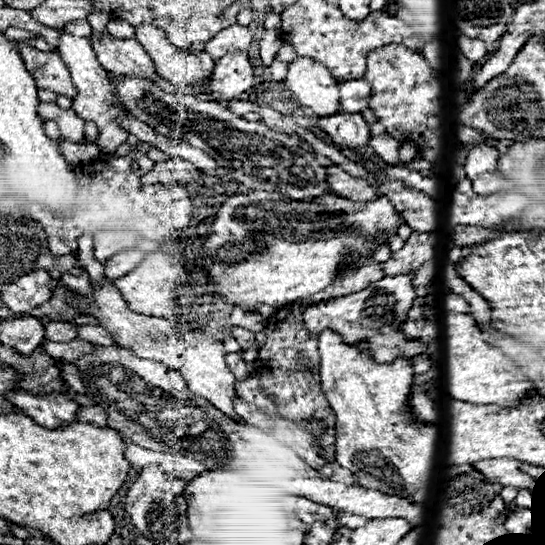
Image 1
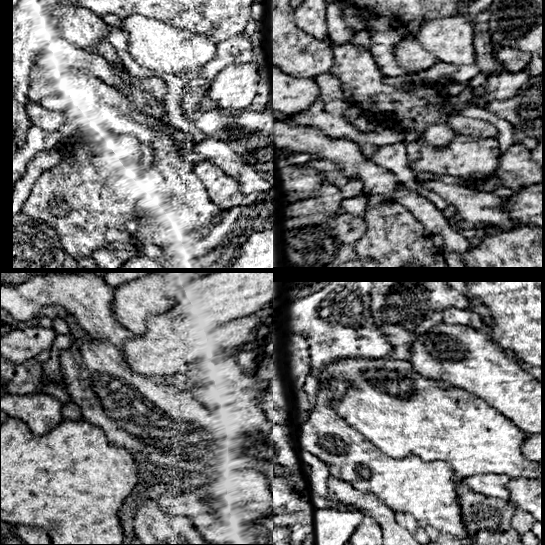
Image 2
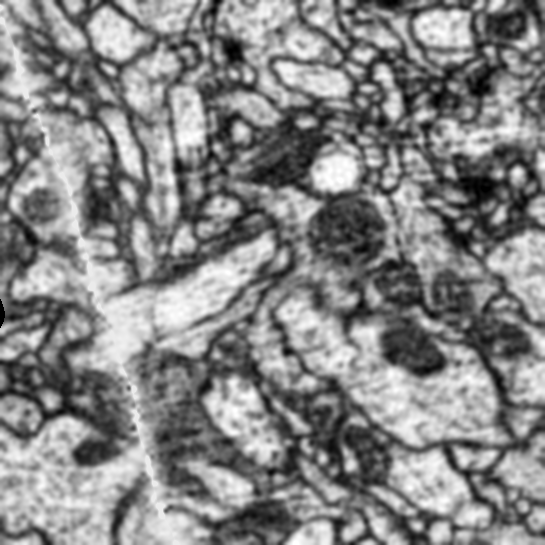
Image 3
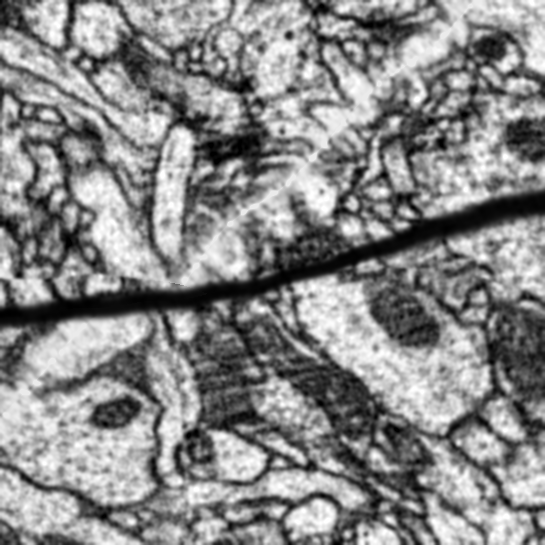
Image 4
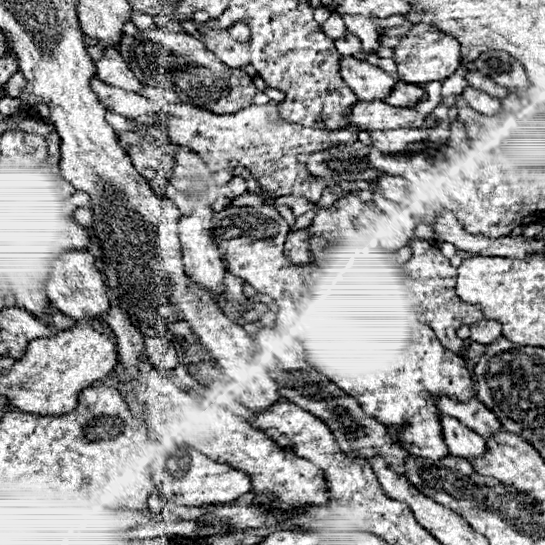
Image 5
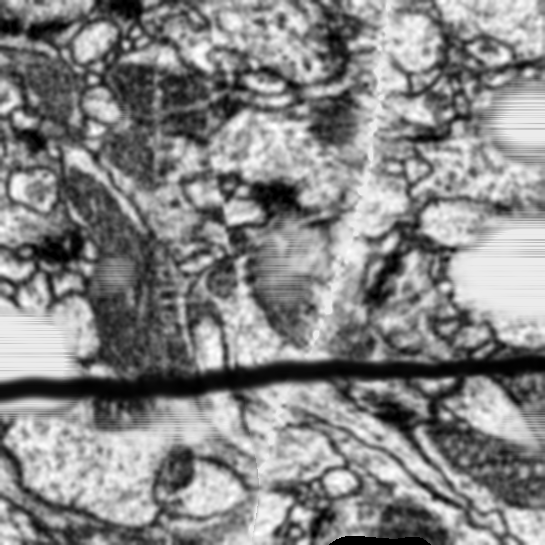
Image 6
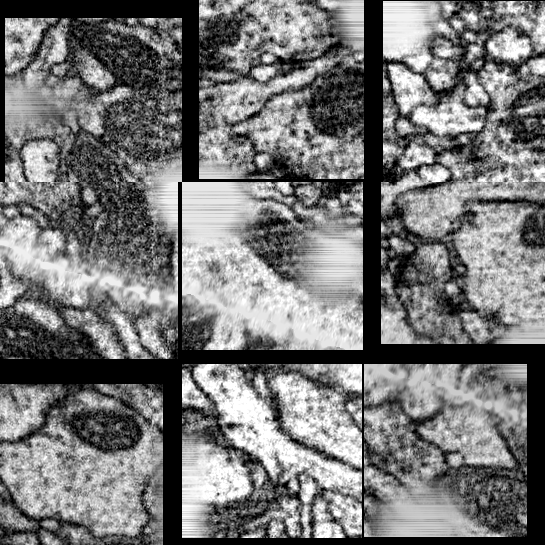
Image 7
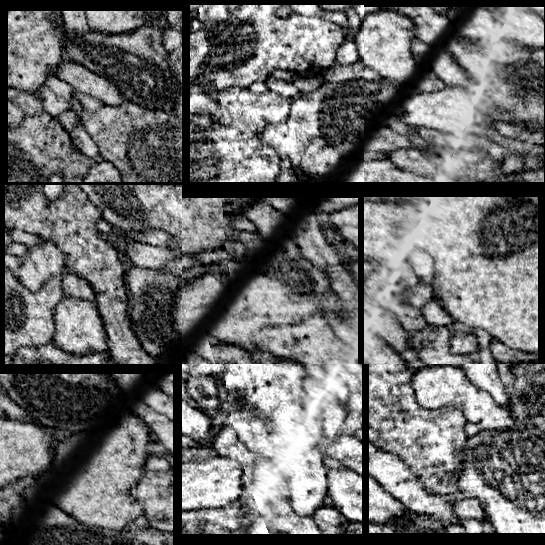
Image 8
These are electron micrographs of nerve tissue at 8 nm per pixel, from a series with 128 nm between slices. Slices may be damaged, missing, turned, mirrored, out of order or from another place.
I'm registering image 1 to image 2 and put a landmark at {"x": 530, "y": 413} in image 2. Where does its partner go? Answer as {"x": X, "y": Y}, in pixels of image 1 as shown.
{"x": 528, "y": 394}

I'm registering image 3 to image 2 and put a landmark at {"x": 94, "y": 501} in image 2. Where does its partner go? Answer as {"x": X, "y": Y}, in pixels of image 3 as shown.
{"x": 75, "y": 506}

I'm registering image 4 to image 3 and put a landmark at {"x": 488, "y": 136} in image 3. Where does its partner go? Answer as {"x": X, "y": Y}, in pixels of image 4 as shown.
{"x": 485, "y": 166}

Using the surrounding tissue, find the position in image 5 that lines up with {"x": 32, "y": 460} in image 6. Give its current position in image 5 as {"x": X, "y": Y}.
{"x": 20, "y": 462}

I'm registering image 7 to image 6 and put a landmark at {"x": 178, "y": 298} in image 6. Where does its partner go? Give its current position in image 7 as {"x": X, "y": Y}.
{"x": 171, "y": 239}

